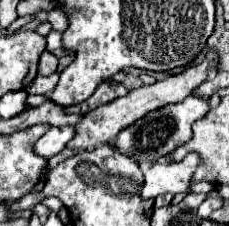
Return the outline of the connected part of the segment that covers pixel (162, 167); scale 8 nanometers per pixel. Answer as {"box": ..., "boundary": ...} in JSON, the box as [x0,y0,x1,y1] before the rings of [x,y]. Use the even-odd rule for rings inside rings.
{"box":[142,153,200,199],"boundary":[[[190,153],[184,161],[180,163],[154,163],[146,173],[144,173],[144,183],[142,183],[142,199],[156,199],[162,193],[184,193],[190,185],[190,179],[198,167],[200,159],[198,155]]]}

